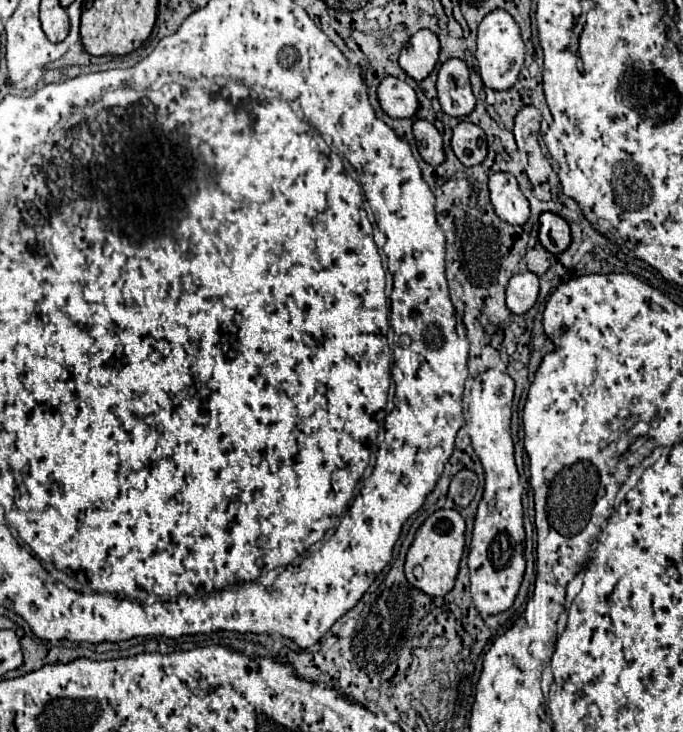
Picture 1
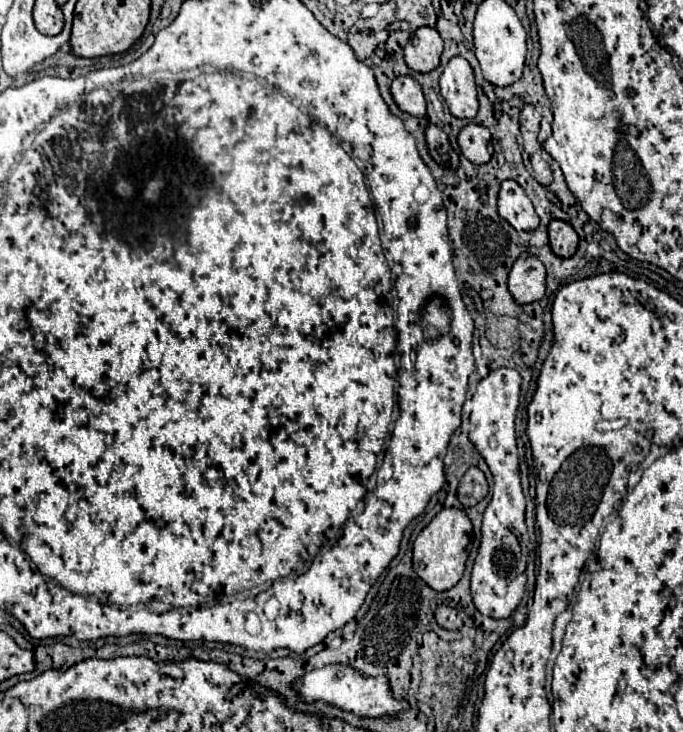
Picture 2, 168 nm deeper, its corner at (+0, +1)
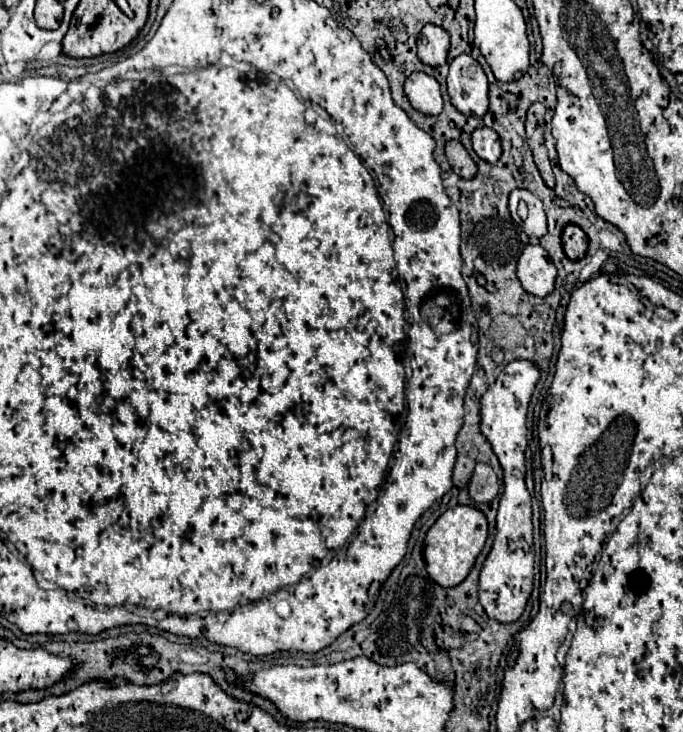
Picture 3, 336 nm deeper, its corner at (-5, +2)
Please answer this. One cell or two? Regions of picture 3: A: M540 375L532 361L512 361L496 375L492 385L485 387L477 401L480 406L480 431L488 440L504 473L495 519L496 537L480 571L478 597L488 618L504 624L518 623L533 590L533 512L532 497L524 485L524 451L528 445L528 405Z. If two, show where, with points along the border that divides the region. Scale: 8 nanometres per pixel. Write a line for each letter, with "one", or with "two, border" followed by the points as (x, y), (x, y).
A: one

